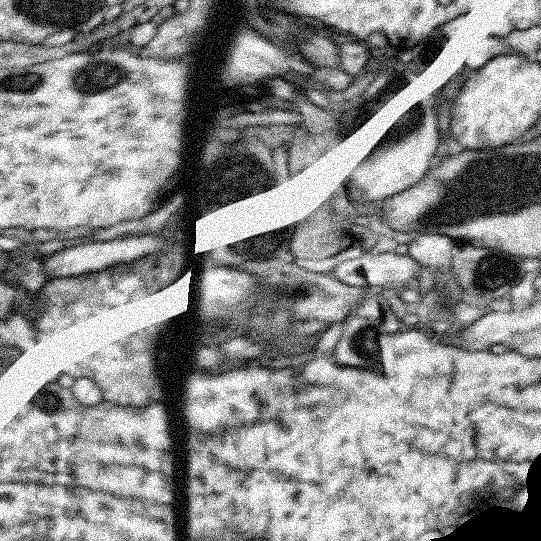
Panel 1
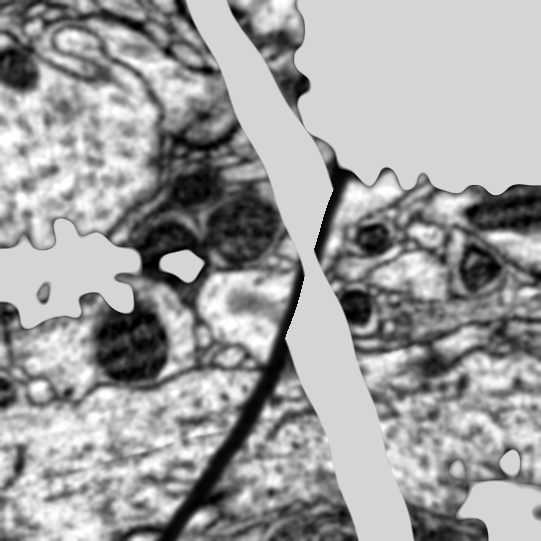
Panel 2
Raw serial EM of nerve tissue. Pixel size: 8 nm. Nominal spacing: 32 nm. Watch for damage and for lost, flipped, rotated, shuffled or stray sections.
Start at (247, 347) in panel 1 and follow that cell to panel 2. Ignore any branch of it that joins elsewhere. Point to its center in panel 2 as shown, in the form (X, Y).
(231, 358)

